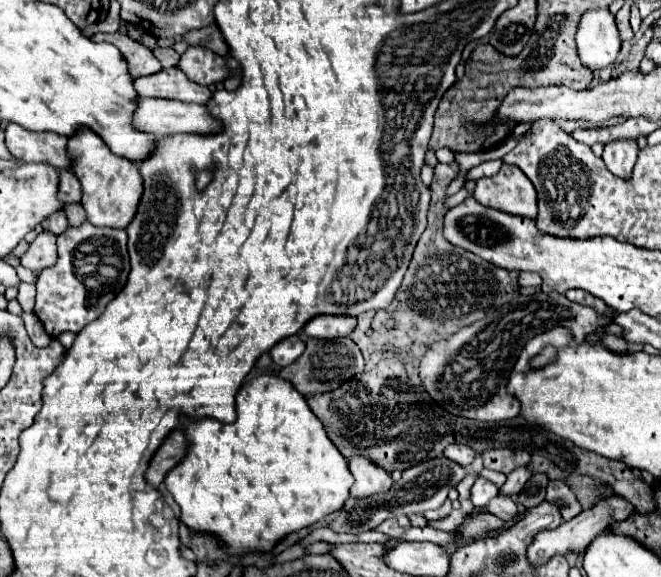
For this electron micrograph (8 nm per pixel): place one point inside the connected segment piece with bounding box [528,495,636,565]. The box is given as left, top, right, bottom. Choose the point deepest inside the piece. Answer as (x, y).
(571, 537)

